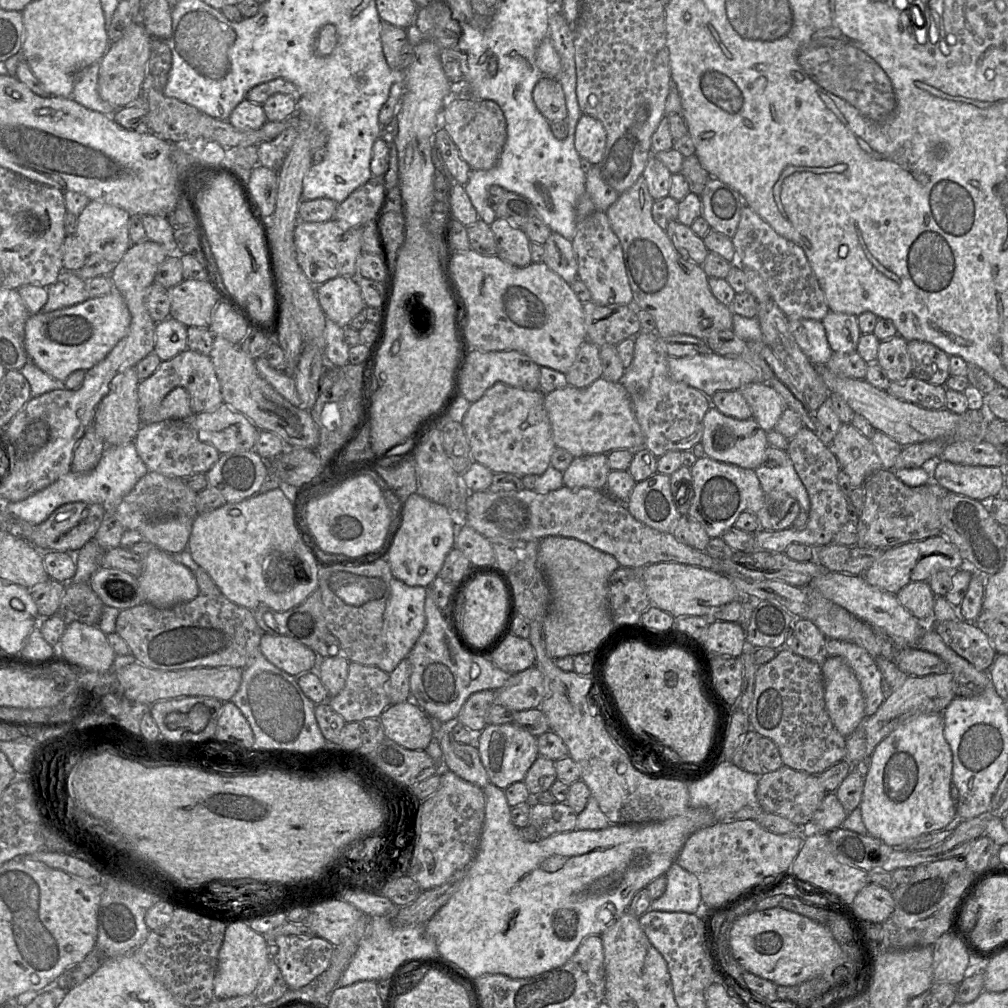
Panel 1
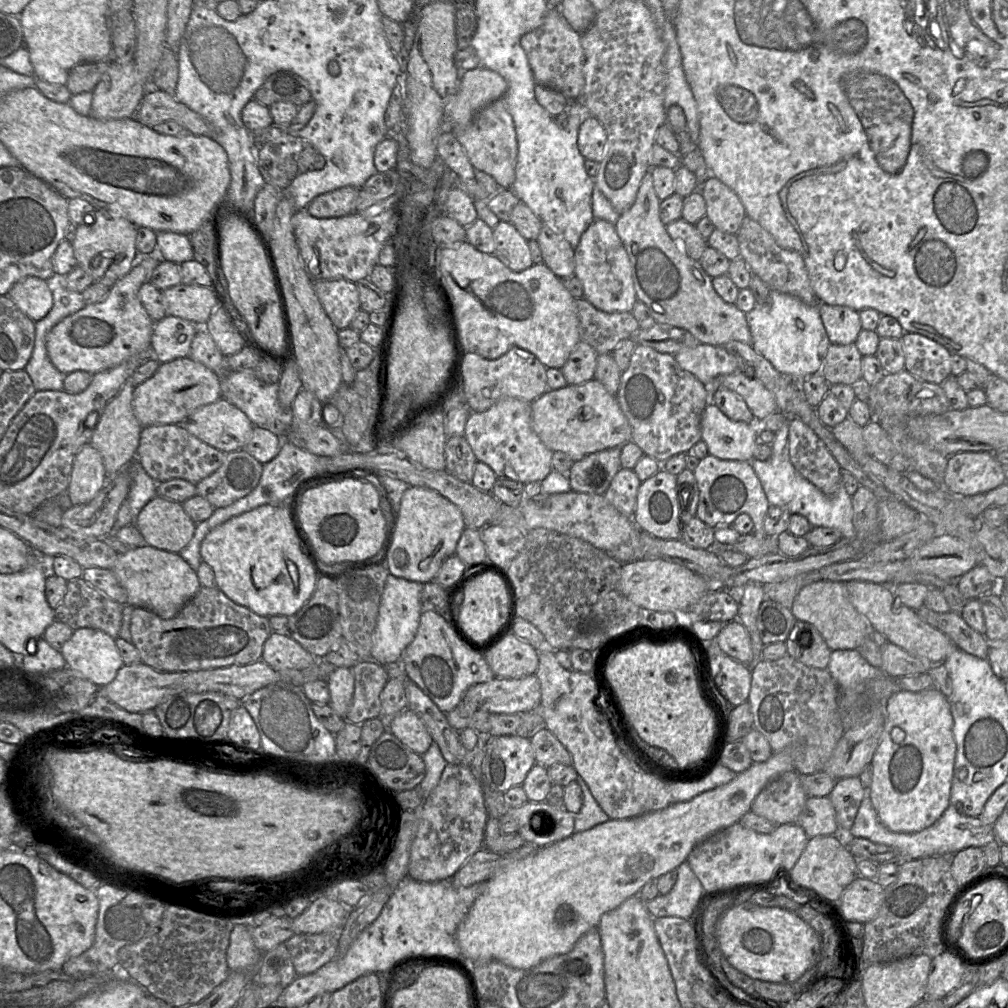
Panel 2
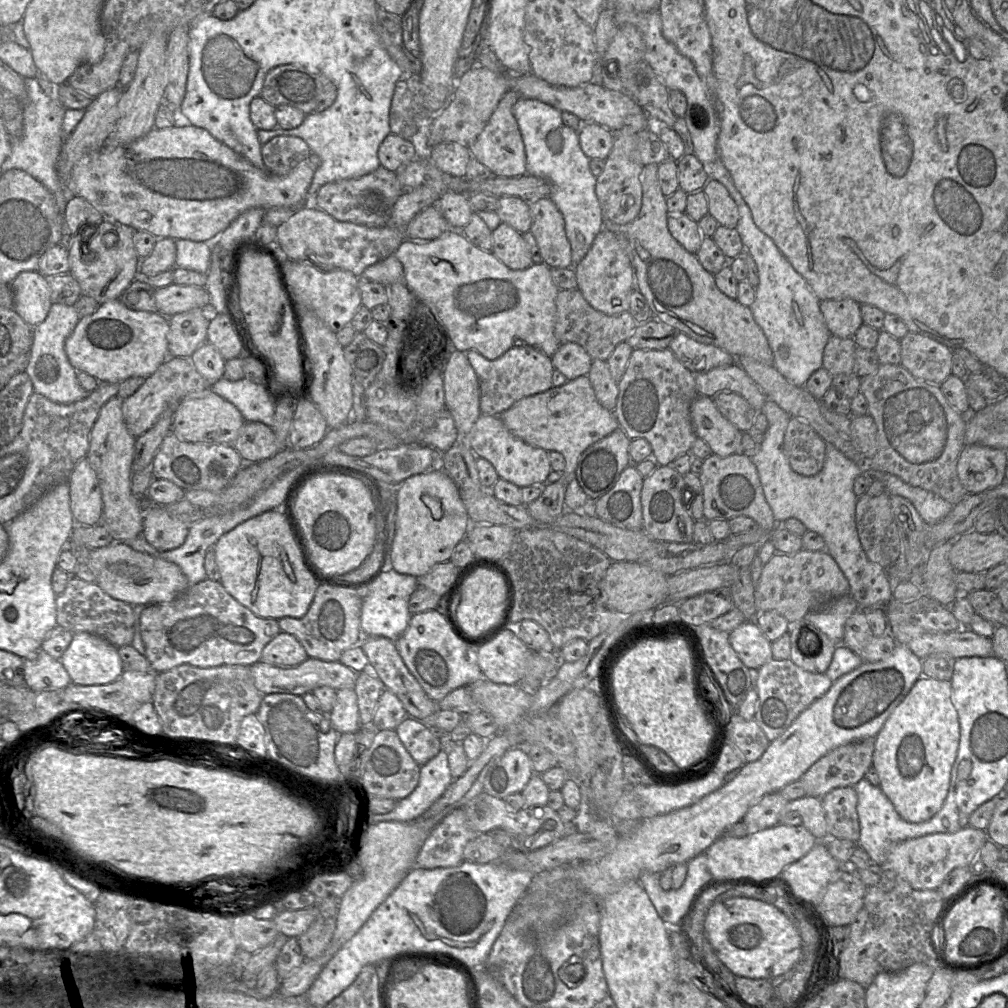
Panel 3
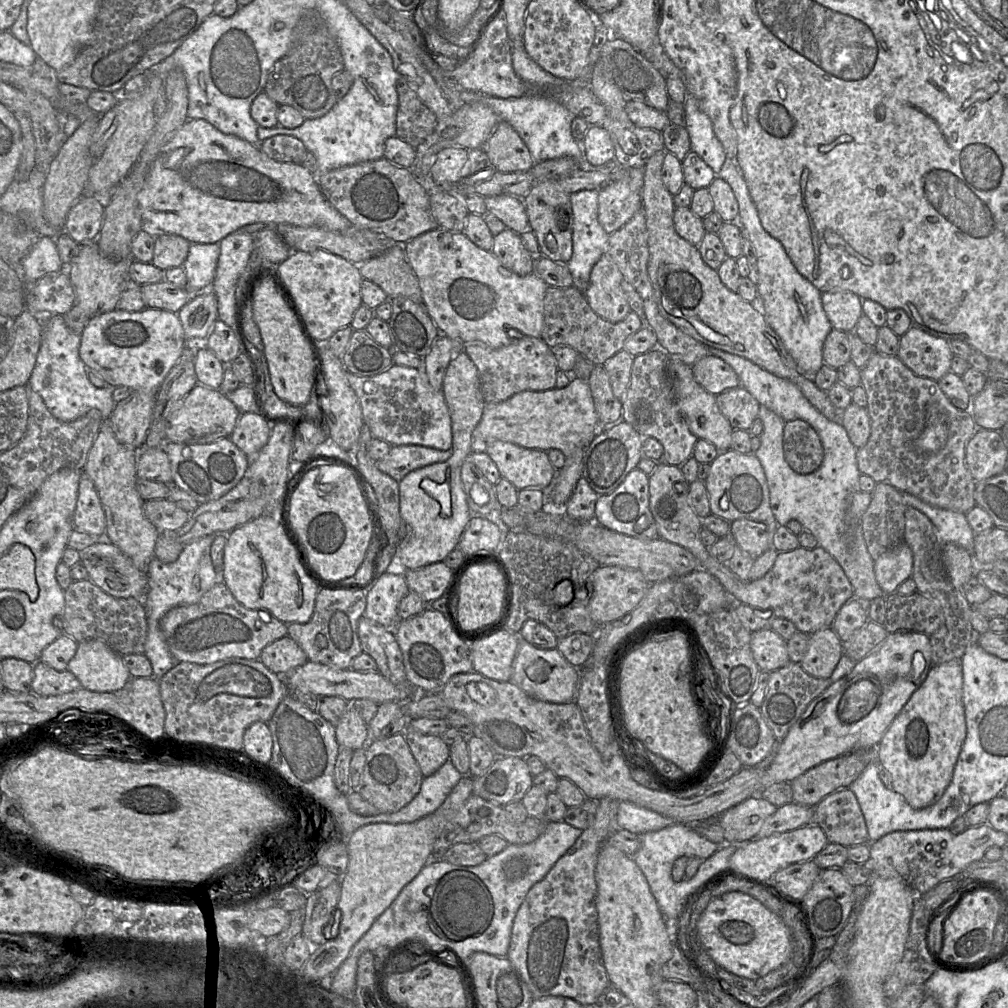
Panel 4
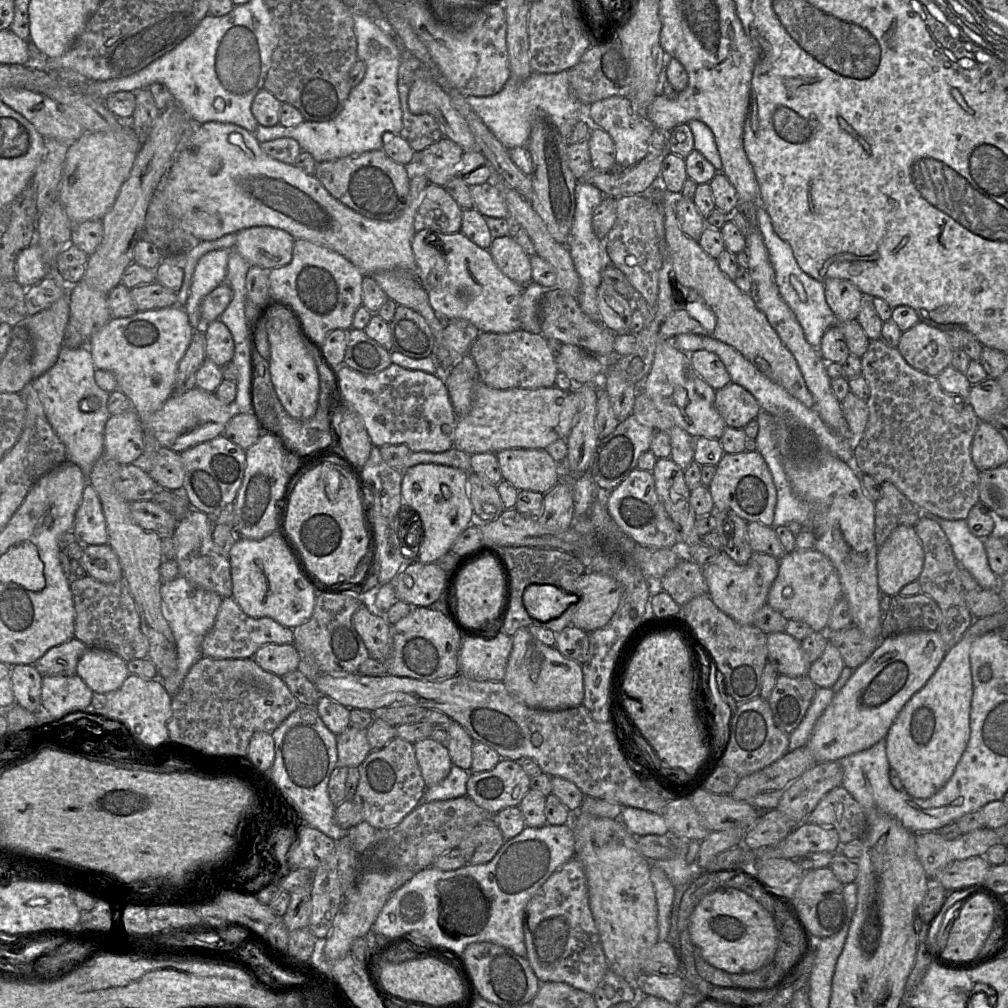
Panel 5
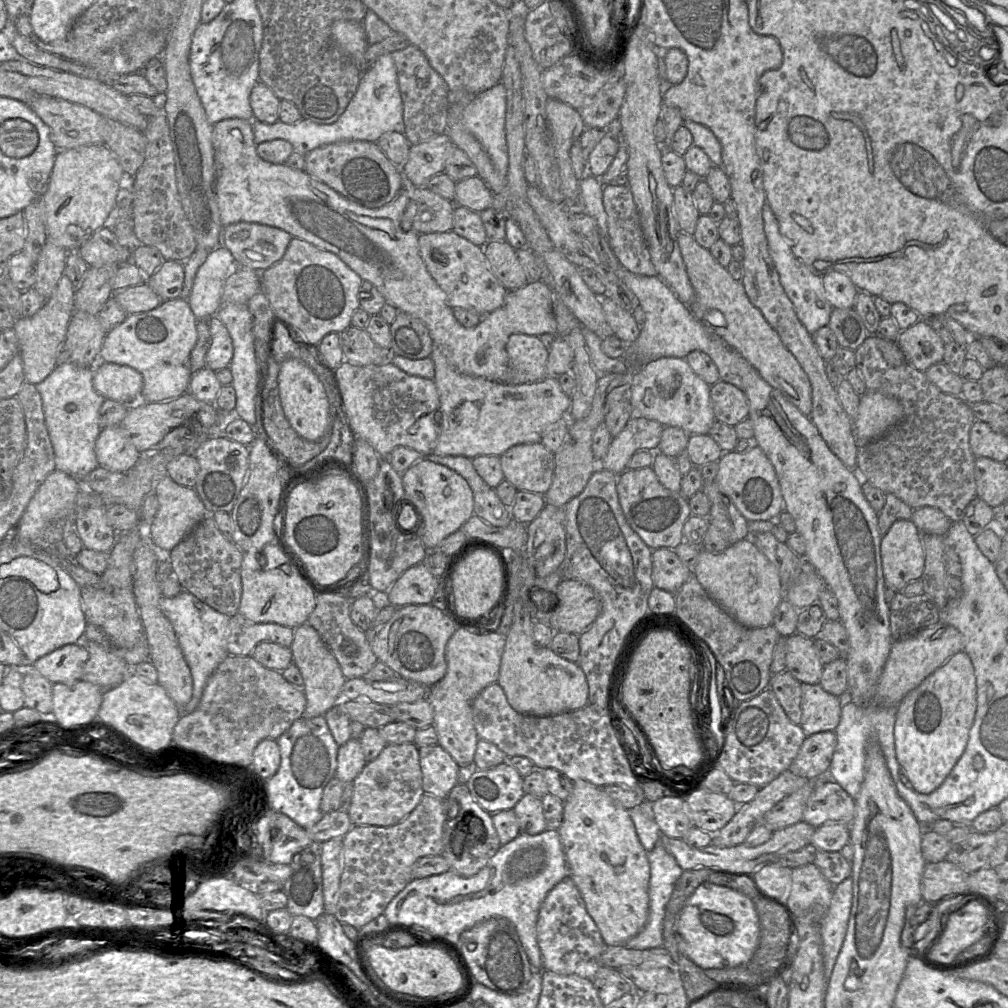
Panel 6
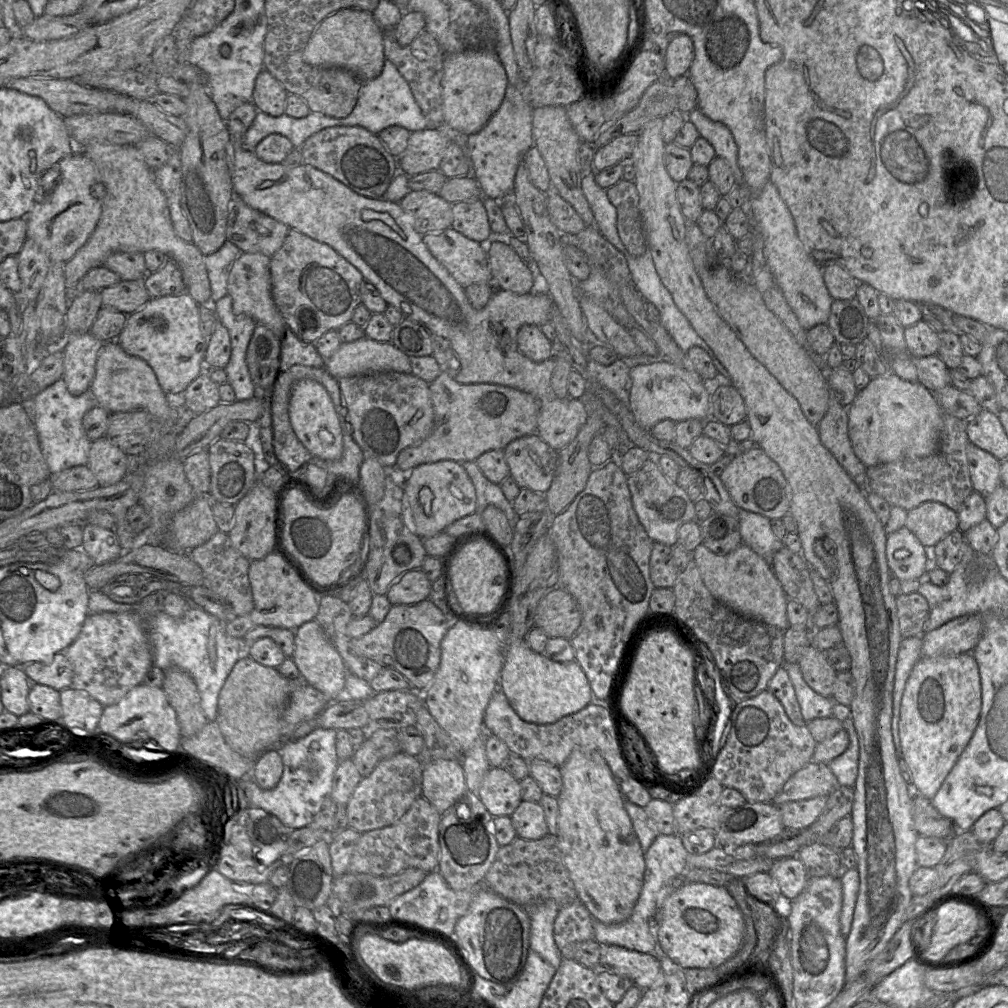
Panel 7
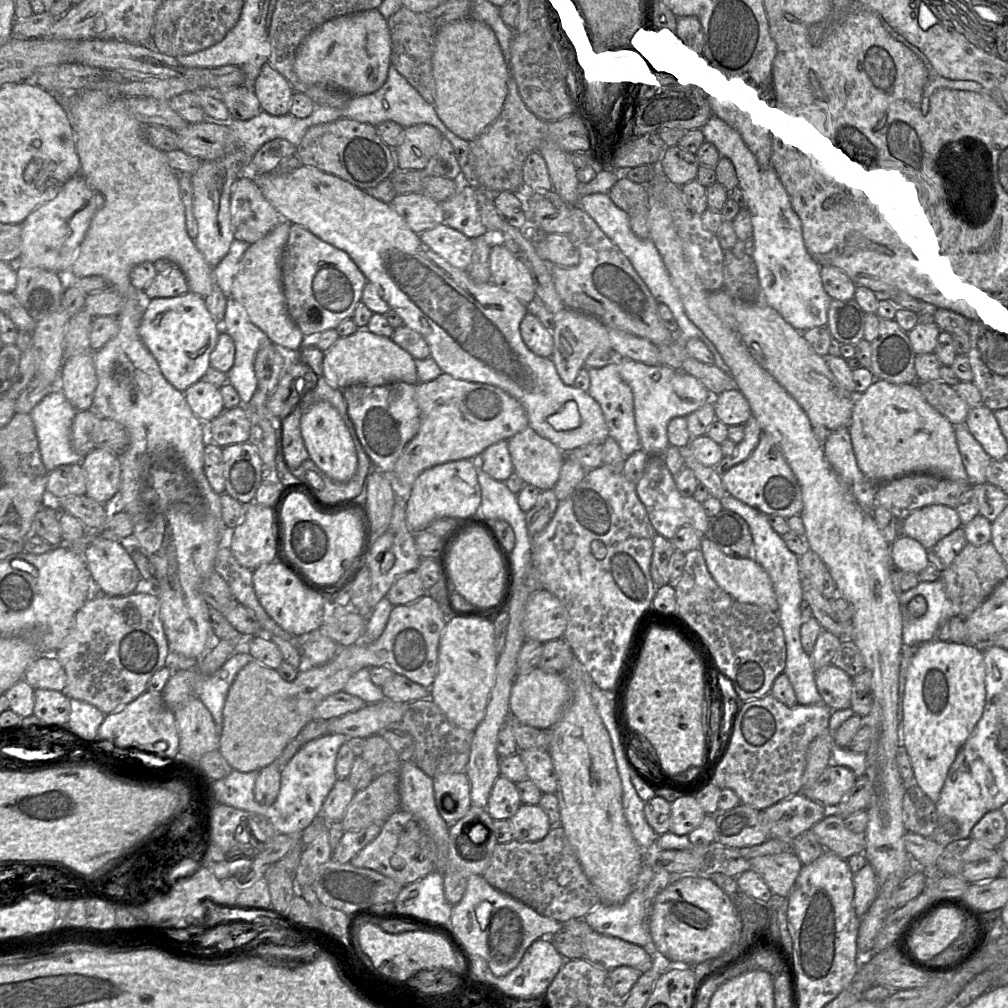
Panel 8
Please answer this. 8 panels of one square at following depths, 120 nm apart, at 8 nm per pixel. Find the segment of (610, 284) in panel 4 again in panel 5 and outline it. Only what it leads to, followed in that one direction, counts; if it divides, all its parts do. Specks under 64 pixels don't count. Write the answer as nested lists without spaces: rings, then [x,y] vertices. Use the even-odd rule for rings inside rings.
[[[602,282],[597,290],[597,303],[601,323],[607,329],[615,334],[628,333],[634,306],[627,299],[613,287]]]

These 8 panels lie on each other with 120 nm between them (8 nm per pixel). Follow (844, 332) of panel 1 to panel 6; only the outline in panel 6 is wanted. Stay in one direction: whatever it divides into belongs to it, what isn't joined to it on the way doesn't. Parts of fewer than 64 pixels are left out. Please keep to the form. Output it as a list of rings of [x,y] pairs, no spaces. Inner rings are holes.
[[[832,271],[822,277],[825,297],[833,308],[846,309],[855,304],[858,288],[842,272]]]

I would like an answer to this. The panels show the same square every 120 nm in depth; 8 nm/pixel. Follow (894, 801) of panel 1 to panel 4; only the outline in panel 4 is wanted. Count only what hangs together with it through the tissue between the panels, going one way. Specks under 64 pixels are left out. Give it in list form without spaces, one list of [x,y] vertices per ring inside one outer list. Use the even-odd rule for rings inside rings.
[[[961,659],[934,665],[875,748],[878,765],[882,765],[891,774],[892,790],[901,794],[914,809],[926,808],[936,803],[952,780],[954,768],[967,735],[962,695]]]

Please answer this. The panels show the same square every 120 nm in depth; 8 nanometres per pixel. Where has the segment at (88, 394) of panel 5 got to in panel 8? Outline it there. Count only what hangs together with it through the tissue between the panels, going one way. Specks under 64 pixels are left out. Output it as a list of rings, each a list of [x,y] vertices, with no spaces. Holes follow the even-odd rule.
[[[60,388],[51,390],[29,413],[35,427],[42,462],[48,472],[59,466],[80,464],[80,457],[71,446],[71,427],[77,410],[69,403]]]

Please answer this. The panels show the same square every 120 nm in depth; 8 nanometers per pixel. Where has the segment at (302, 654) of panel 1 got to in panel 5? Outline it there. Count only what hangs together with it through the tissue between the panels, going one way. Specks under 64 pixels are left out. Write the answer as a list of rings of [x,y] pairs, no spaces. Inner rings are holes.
[[[293,643],[266,644],[253,659],[262,669],[280,677],[300,668],[300,652]]]

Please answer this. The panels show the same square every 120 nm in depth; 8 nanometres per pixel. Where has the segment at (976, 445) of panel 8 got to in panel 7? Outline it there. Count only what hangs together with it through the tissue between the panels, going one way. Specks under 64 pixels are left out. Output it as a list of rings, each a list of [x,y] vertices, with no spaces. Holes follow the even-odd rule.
[[[971,442],[966,447],[969,473],[974,491],[987,497],[1001,485],[1002,461]]]

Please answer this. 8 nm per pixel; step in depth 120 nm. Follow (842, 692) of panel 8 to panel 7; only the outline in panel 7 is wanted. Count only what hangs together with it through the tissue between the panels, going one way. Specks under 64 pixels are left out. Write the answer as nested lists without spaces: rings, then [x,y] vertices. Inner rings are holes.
[[[808,645],[798,660],[802,677],[816,693],[832,698],[837,672],[828,664],[822,651]]]

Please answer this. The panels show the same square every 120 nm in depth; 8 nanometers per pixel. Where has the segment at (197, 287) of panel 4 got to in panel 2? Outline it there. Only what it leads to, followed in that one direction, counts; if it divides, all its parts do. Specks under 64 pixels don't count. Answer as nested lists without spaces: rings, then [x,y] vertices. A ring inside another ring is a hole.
[[[157,232],[156,254],[160,259],[181,264],[194,260],[189,236],[177,232]]]

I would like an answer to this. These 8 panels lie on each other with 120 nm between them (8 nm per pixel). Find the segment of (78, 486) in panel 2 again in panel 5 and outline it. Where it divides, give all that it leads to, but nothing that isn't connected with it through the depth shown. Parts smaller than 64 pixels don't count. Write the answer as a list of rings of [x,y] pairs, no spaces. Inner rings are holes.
[[[89,483],[84,488],[80,505],[75,514],[73,532],[78,542],[83,545],[108,543],[106,520],[101,502]]]

